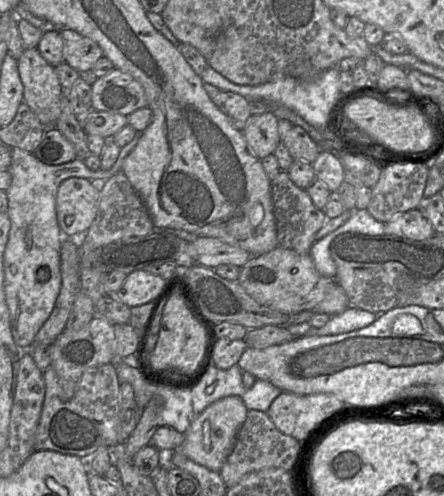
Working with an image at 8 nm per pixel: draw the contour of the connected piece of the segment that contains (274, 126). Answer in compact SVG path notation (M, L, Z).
M270 111L259 115L251 115L242 130L242 134L252 153L258 159L273 154L281 142L278 119Z

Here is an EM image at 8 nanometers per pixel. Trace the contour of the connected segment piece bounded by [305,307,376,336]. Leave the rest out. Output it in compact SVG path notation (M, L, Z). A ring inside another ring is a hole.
M348 307L342 314L332 316L321 328L311 327L305 336L327 336L352 332L365 328L376 321L372 312L357 307Z

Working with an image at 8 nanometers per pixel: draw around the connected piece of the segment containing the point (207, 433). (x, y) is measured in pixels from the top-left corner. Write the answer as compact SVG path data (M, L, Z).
M227 396L215 401L194 418L187 432L184 433L184 443L175 450L212 471L220 472L234 448L238 432L246 420L248 411L239 396Z

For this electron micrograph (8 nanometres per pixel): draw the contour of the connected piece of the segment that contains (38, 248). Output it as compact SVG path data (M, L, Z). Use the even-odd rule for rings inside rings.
M143 132L121 147L114 165L107 169L91 170L82 159L76 158L59 165L47 165L33 153L11 148L11 185L7 189L7 214L11 222L4 251L4 291L10 313L10 326L15 344L23 351L34 345L35 336L52 313L61 289L60 248L63 234L56 216L56 195L60 183L71 177L89 179L96 184L122 171L125 158L137 145Z

